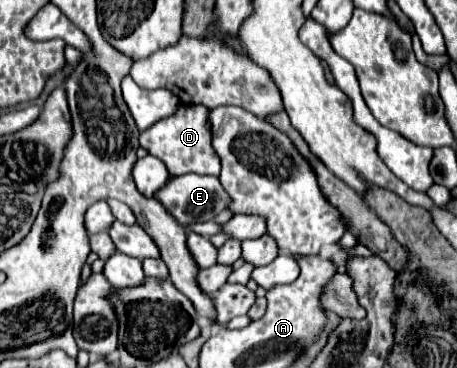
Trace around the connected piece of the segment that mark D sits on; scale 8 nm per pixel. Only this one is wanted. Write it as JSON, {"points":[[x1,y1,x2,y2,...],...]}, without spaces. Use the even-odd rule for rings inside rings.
{"points":[[187,105,179,107,179,111,167,119,157,121,149,129,145,129,139,137,141,147,149,151,149,155,159,157,169,173,185,175,185,173,199,173,199,175,219,175,221,161,219,155,213,151,211,145,211,123,209,123,209,109,203,105]]}

